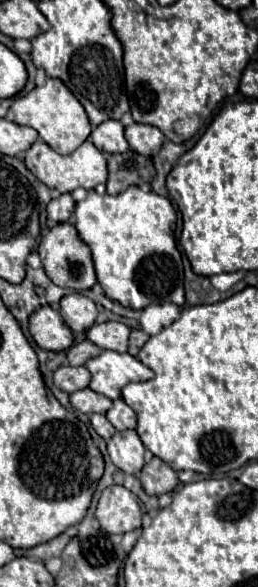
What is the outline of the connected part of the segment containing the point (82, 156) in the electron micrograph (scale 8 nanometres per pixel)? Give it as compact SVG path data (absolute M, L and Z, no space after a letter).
M87 139L83 145L79 145L73 153L69 155L61 155L57 151L53 151L45 141L35 141L29 151L25 153L25 165L27 169L39 179L43 181L47 187L57 189L59 193L71 193L77 187L83 187L86 191L95 191L99 184L106 184L108 176L107 159L103 157L103 153Z

